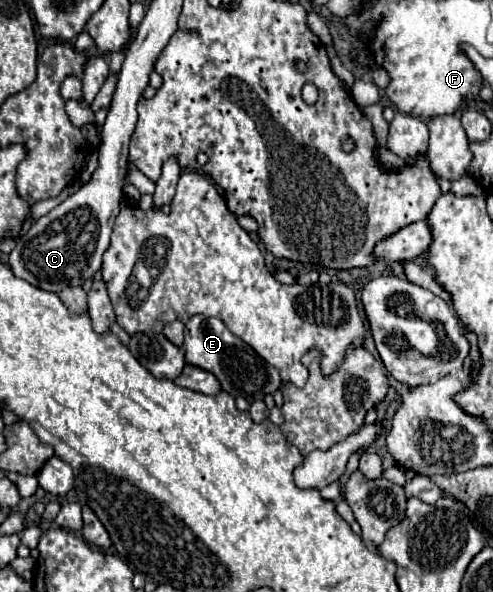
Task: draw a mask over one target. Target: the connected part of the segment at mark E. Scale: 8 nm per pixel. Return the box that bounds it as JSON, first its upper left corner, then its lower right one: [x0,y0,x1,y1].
[183,315,281,403]

